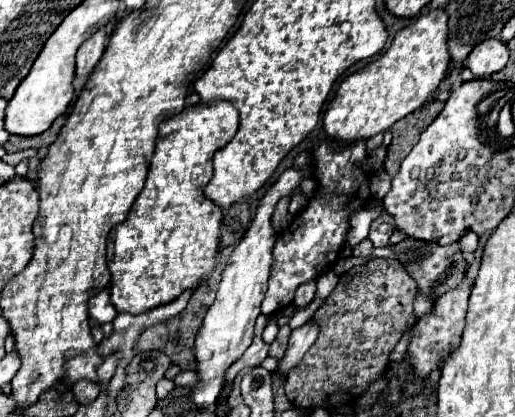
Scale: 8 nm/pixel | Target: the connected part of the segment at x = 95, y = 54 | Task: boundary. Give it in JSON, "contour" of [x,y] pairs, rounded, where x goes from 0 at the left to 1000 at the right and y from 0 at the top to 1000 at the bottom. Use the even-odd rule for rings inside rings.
{"contour":[[[190,72],[183,86],[175,86],[148,129],[148,182],[155,187],[171,187],[175,173],[183,168],[183,158],[190,153],[190,144],[198,139],[206,120],[206,77]]]}

